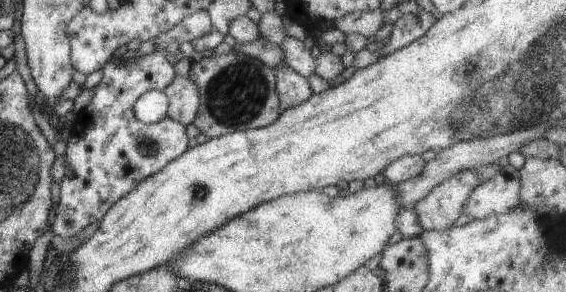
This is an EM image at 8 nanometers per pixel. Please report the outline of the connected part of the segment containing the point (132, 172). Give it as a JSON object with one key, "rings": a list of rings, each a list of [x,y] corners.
{"rings":[[[159,50],[127,61],[121,57],[115,61],[111,58],[111,62],[107,61],[101,69],[103,72],[101,82],[94,87],[93,98],[84,108],[87,115],[86,127],[70,128],[71,137],[68,139],[63,156],[66,173],[60,182],[60,201],[52,225],[55,235],[69,238],[79,234],[89,224],[102,220],[109,208],[122,196],[130,193],[138,182],[159,172],[189,148],[186,126],[182,122],[174,121],[167,116],[155,124],[145,124],[135,117],[134,113],[134,104],[142,94],[153,89],[162,91],[175,78],[176,70],[173,63],[167,60],[167,54],[167,51]]]}

